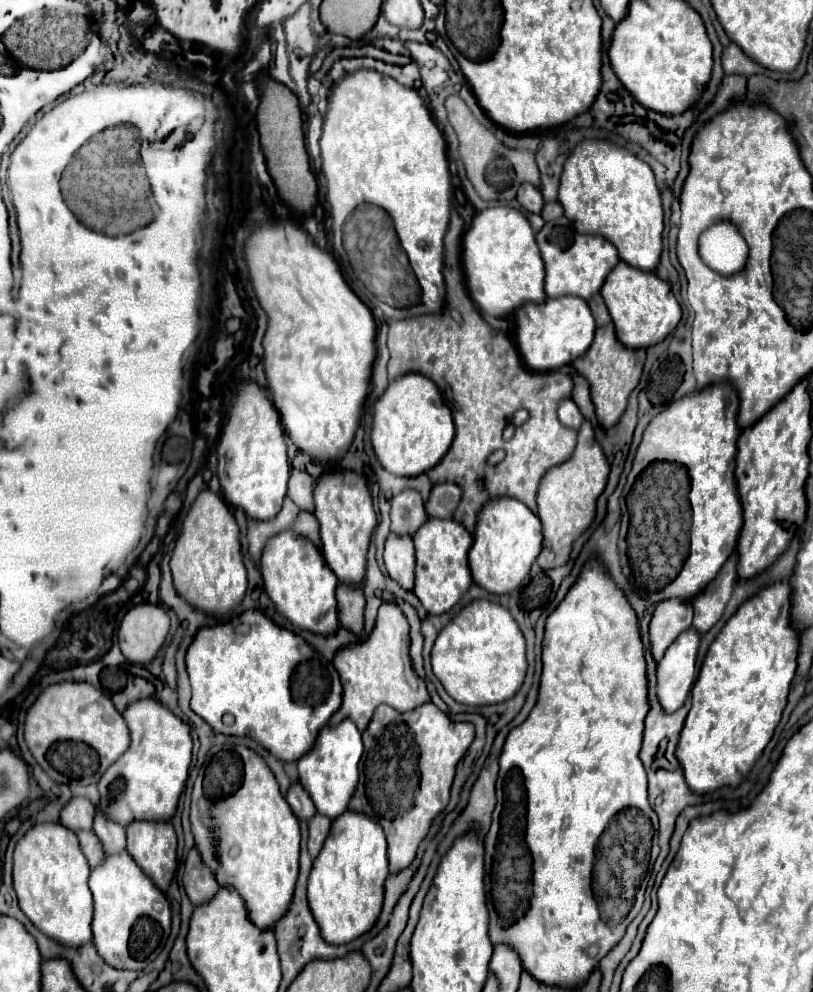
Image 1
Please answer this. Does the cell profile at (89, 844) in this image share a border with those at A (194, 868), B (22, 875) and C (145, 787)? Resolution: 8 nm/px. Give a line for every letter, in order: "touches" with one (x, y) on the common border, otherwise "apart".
A: apart
B: touches (82, 850)
C: apart

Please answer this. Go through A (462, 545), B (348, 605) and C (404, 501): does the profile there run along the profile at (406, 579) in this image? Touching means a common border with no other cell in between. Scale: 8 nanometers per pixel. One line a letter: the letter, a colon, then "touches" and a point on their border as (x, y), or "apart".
A: touches (415, 562)
B: apart
C: touches (401, 533)

